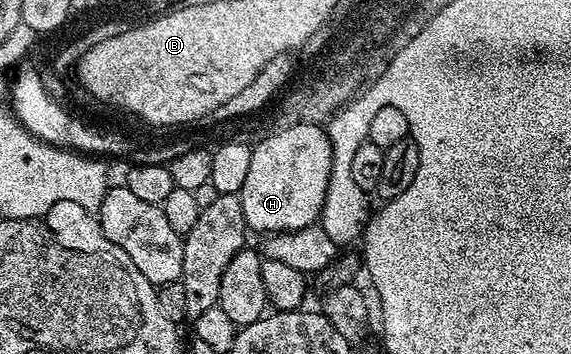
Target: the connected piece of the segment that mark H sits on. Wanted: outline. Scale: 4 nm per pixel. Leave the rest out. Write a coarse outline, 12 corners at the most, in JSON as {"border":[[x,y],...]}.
{"border":[[297,128],[252,145],[246,229],[318,223],[329,144]]}

